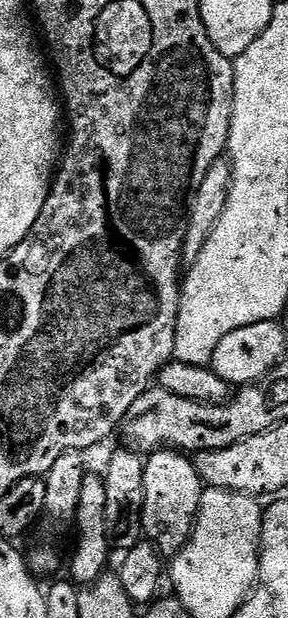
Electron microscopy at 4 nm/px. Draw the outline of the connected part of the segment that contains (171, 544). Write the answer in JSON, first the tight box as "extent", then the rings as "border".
{"extent":[143,449,204,559],"border":[[[156,449],[143,463],[143,537],[170,559],[191,538],[204,491],[203,480],[190,456],[173,449]]]}

